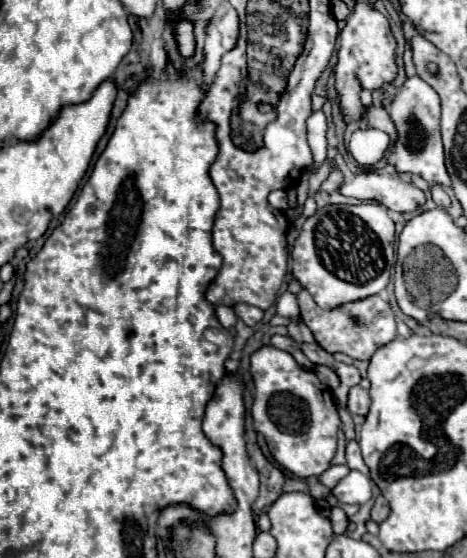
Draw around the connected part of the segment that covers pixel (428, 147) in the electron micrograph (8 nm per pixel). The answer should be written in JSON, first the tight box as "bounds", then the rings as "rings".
{"bounds":[389,76,451,186],"rings":[[[419,76],[407,78],[389,104],[389,116],[397,128],[397,140],[393,144],[393,158],[395,158],[395,170],[417,174],[429,184],[443,184],[451,186],[451,180],[447,176],[445,168],[445,156],[443,156],[443,142],[439,134],[439,96],[437,92],[423,82]]]}

